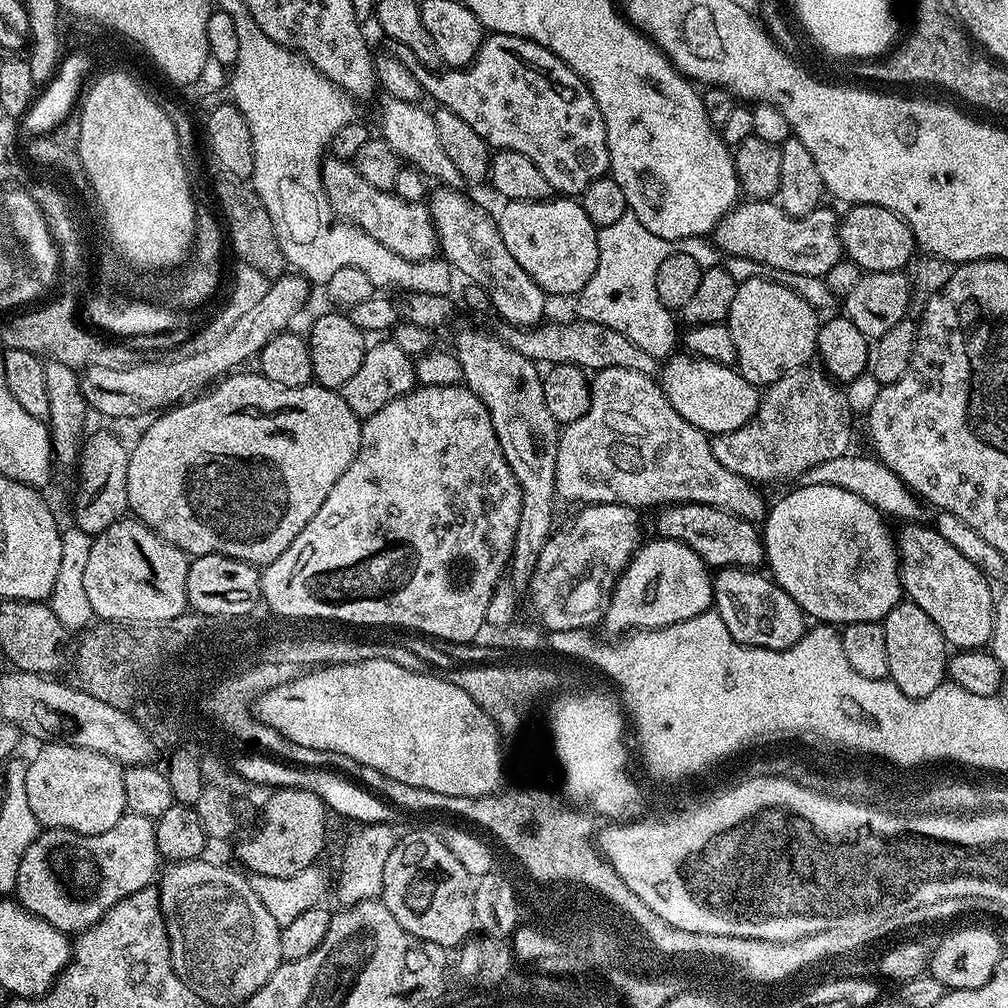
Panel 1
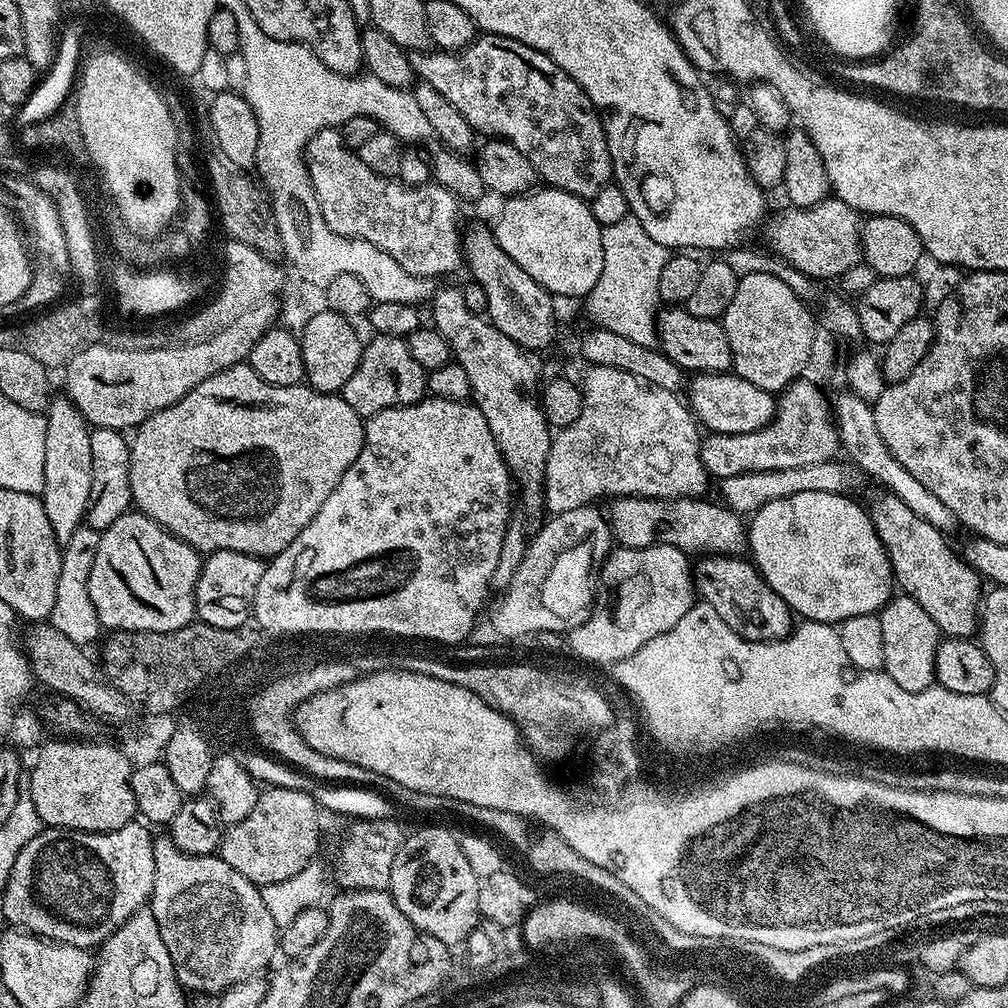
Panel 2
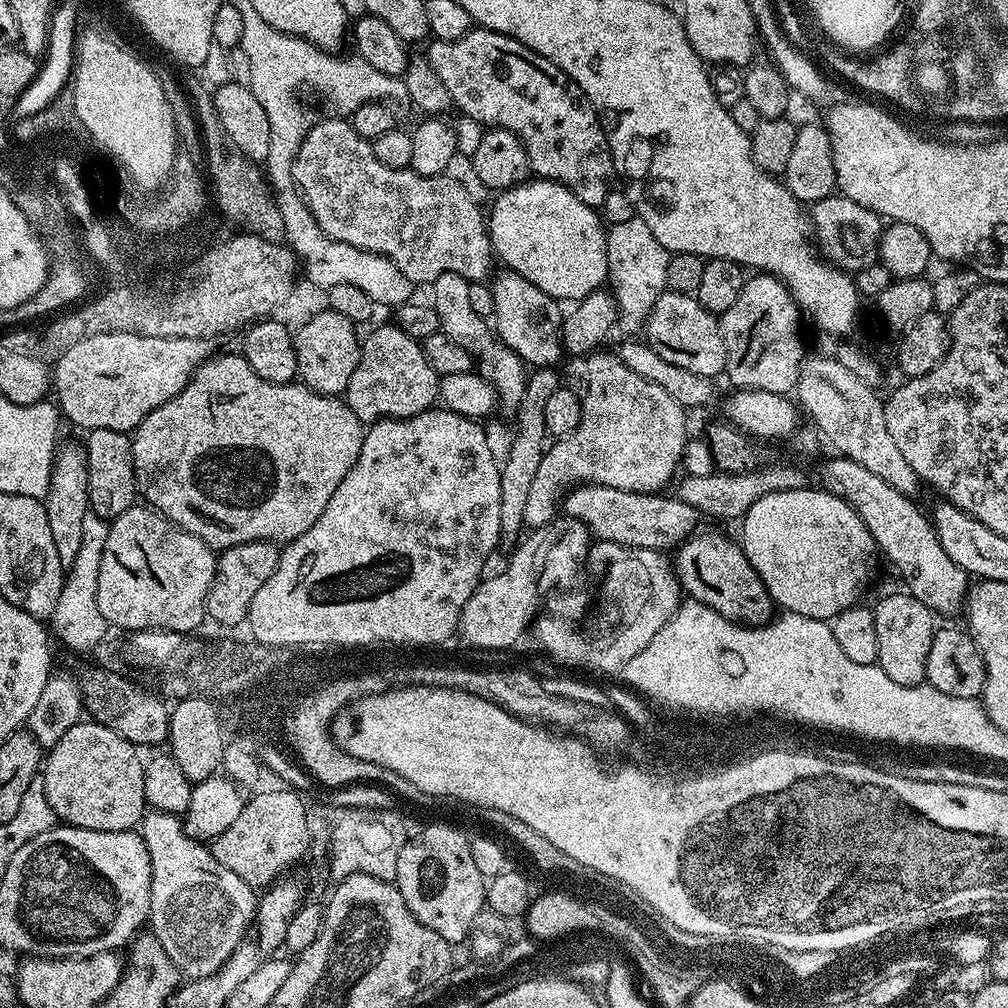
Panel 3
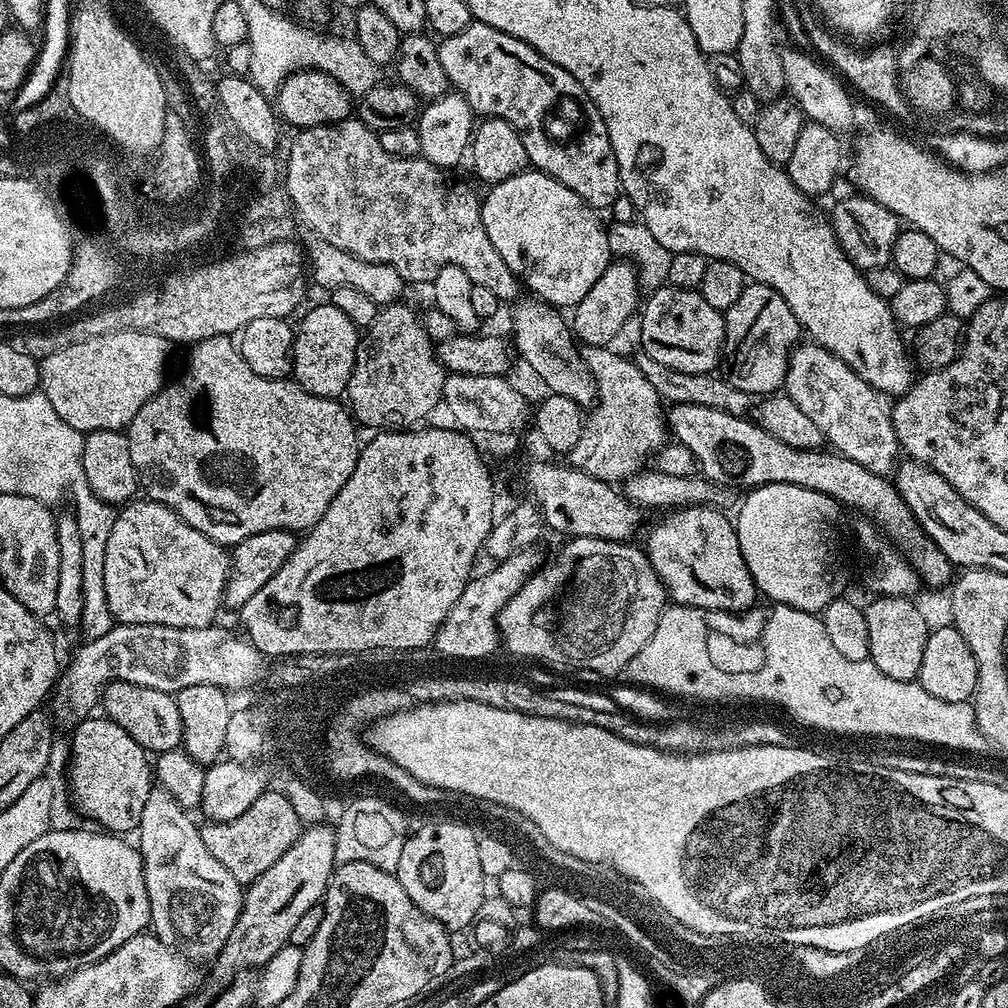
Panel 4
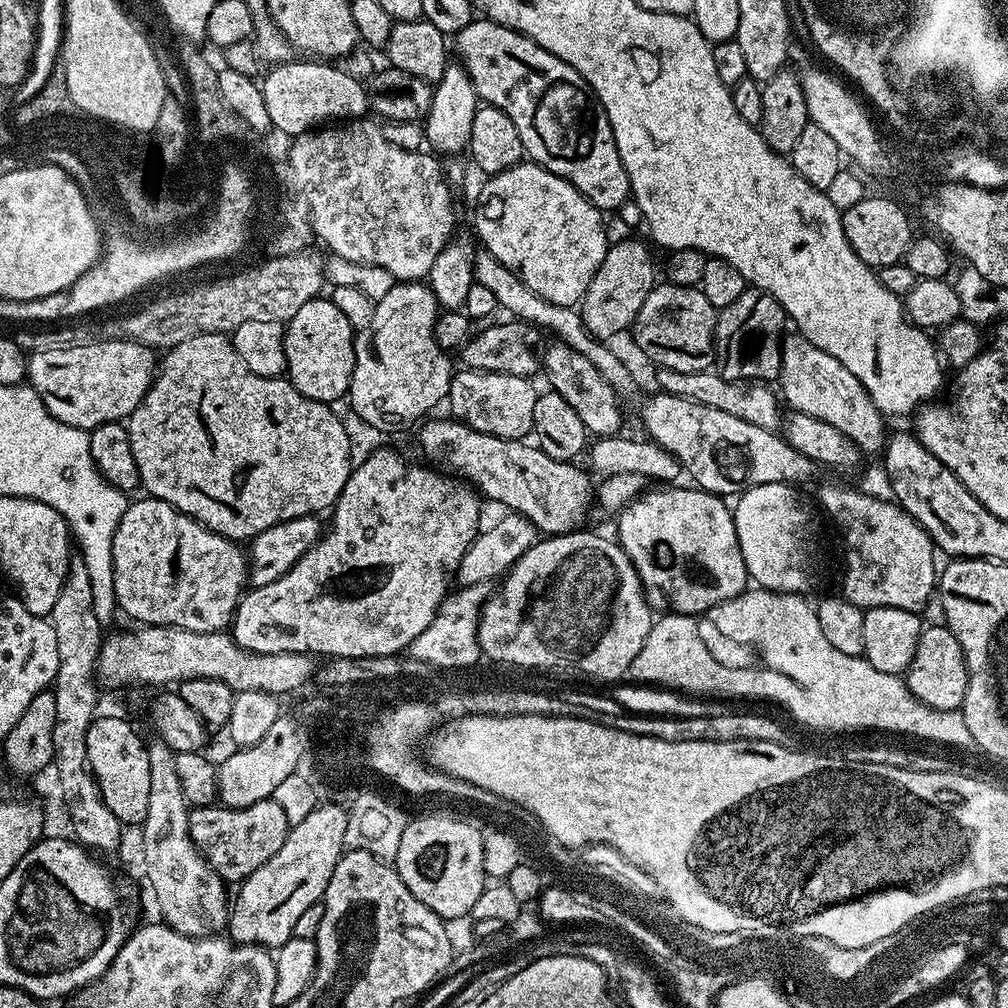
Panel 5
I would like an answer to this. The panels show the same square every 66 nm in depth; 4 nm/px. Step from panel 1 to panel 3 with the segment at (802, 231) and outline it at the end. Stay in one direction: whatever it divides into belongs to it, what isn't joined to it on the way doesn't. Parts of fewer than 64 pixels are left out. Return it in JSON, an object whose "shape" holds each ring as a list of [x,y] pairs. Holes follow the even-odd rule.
{"shape":[[[833,194],[811,205],[810,225],[821,257],[843,272],[855,274],[866,270],[866,266],[877,263],[880,255],[882,217],[874,210],[858,206],[858,202],[845,196]]]}

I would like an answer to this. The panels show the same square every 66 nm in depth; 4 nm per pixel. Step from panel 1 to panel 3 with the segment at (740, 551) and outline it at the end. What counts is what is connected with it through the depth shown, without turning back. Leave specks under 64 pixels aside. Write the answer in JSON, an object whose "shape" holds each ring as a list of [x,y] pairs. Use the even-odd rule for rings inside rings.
{"shape":[[[578,484],[569,488],[562,497],[562,512],[567,519],[585,524],[597,541],[657,550],[672,550],[683,544],[697,531],[696,523],[702,520],[694,506],[686,506],[686,502],[674,494],[614,490],[614,486],[601,484]]]}

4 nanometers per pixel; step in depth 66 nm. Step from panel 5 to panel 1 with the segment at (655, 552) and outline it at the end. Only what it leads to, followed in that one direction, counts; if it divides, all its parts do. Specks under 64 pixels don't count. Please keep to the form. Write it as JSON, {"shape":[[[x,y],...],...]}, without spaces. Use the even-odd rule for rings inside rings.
{"shape":[[[734,567],[719,569],[712,582],[712,594],[715,612],[722,622],[726,622],[726,630],[730,630],[732,637],[740,644],[749,644],[752,648],[786,650],[804,637],[806,617],[803,610],[771,575],[763,571]]]}

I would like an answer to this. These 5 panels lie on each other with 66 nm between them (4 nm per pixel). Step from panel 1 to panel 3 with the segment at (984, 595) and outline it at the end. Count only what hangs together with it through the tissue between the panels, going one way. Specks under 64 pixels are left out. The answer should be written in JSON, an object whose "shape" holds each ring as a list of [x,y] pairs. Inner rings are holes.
{"shape":[[[839,454],[833,460],[820,464],[819,487],[835,496],[843,496],[846,503],[866,522],[866,530],[874,538],[877,549],[900,571],[903,587],[911,596],[918,598],[933,613],[961,611],[970,591],[970,577],[958,562],[953,562],[942,550],[938,534],[932,529],[931,519],[920,513],[913,497],[894,490],[894,486],[882,482],[878,474],[870,474],[866,466],[848,460]]]}

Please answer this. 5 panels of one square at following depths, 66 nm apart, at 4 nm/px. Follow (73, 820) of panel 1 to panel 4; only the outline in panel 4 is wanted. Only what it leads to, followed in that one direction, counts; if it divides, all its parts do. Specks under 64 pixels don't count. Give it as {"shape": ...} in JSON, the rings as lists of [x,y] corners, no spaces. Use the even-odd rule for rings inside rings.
{"shape":[[[93,714],[71,729],[72,800],[78,811],[92,816],[101,829],[112,834],[135,833],[142,809],[154,787],[154,768],[144,751],[122,726],[100,714]]]}

